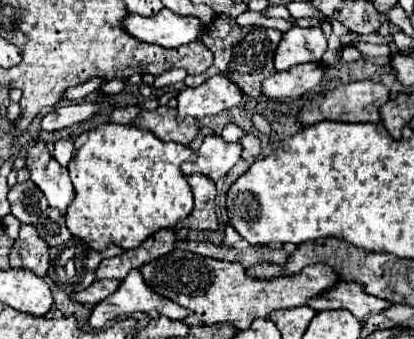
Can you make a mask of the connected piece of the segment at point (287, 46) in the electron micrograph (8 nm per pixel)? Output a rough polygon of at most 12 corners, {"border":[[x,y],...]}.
{"border":[[292,26],[274,54],[276,70],[320,62],[326,36],[320,28]]}

